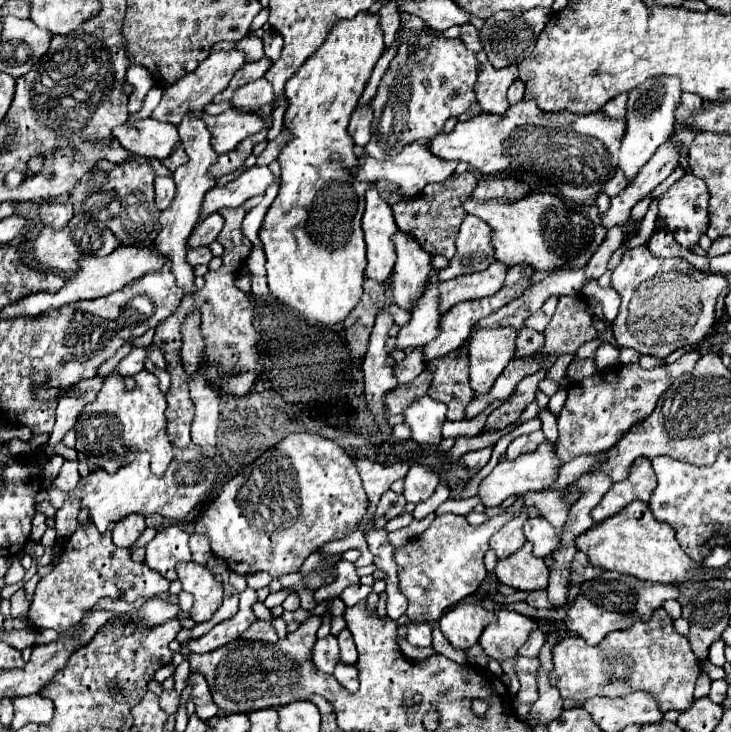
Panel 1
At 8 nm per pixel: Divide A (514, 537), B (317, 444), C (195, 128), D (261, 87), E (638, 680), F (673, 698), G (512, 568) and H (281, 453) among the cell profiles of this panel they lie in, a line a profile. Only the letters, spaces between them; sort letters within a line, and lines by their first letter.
A
B H
C
D
E F
G

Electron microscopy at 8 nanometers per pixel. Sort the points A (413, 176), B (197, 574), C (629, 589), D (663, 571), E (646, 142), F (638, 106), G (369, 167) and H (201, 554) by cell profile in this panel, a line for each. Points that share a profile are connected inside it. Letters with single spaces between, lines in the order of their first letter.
A G
B
C
D
E F
H

